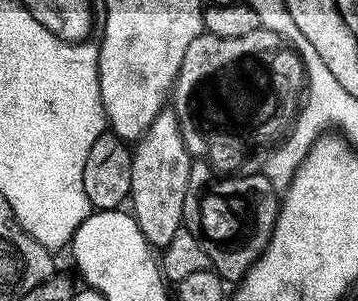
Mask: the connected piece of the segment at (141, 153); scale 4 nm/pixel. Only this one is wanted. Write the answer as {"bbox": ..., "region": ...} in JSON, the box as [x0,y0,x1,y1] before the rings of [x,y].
{"bbox":[129,111,192,249],"region":[[[174,111],[159,112],[157,118],[153,118],[147,133],[140,136],[134,145],[131,157],[129,208],[141,234],[145,234],[152,249],[167,248],[169,242],[173,242],[175,235],[184,227],[182,203],[185,202],[186,188],[190,184],[192,163],[191,151],[185,146]]]}

